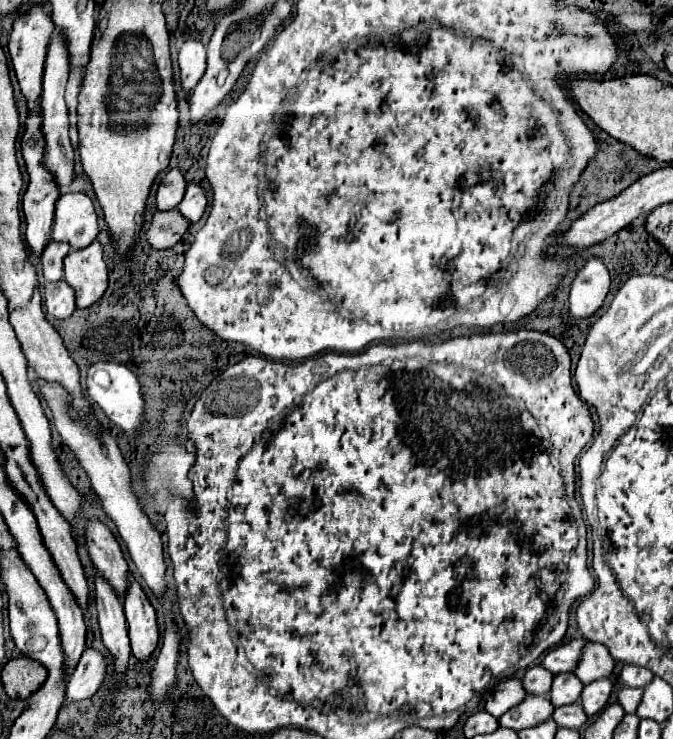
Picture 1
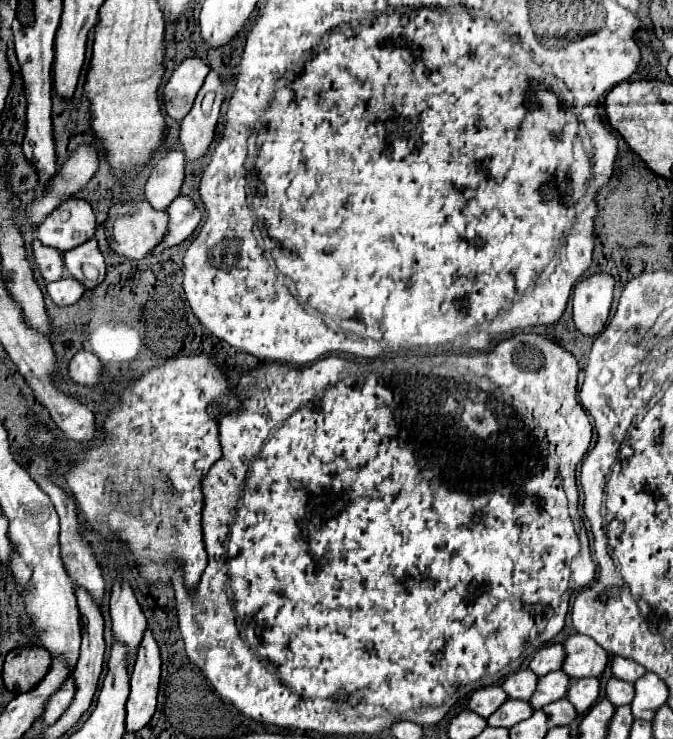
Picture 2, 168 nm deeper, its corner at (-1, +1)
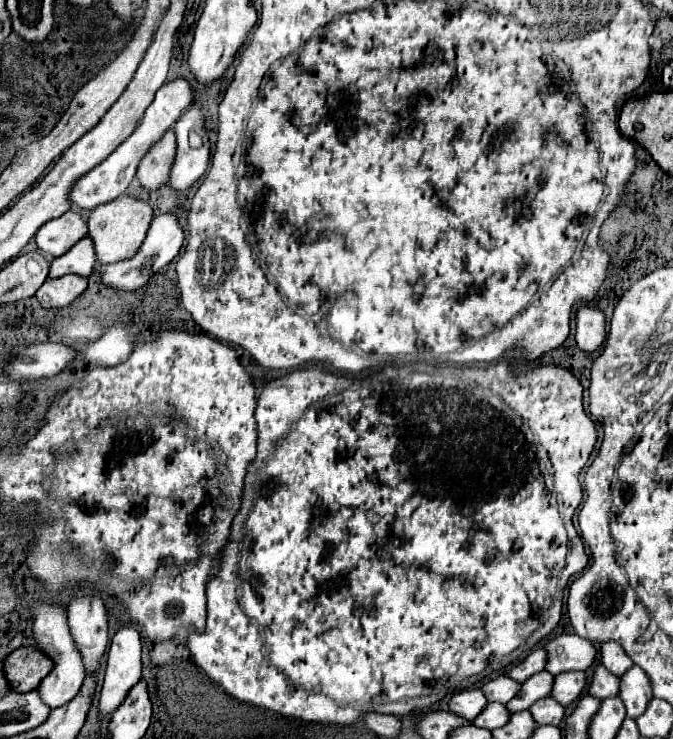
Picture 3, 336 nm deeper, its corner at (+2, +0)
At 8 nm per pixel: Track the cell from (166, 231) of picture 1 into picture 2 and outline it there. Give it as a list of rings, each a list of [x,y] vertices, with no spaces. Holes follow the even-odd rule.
[[[148,201],[130,203],[130,205],[116,205],[110,209],[106,219],[106,235],[108,243],[114,253],[128,257],[128,259],[144,259],[152,253],[154,245],[160,245],[164,233],[168,229],[168,213],[156,211]]]

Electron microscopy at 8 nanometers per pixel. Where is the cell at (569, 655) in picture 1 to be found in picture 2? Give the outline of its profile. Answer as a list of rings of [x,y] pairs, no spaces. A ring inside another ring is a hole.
[[[548,645],[548,647],[542,647],[534,659],[530,661],[530,669],[542,677],[546,673],[552,673],[552,671],[558,671],[562,669],[564,665],[564,647],[562,645]]]

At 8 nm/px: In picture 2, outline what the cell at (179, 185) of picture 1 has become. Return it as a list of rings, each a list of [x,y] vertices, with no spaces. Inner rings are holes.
[[[170,151],[150,173],[146,183],[146,199],[154,209],[166,209],[180,195],[184,183],[186,157],[182,151]]]

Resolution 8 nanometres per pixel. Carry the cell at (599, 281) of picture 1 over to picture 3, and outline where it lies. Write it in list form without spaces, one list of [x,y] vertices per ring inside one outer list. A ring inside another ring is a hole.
[[[583,306],[577,312],[577,332],[575,332],[577,346],[591,354],[599,350],[605,342],[605,316],[601,310]]]

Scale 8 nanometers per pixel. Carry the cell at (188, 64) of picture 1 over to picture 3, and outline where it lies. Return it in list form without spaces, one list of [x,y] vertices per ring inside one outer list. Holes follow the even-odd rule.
[[[177,78],[173,82],[163,84],[155,94],[153,104],[145,110],[145,116],[139,122],[139,126],[135,128],[135,132],[125,142],[121,142],[113,150],[113,154],[109,154],[101,164],[97,164],[93,170],[89,170],[83,178],[79,178],[73,184],[73,188],[69,192],[71,204],[75,204],[83,210],[83,208],[95,208],[99,204],[105,204],[105,202],[111,202],[111,200],[119,198],[127,190],[131,180],[135,178],[135,170],[137,170],[143,154],[149,150],[149,146],[153,146],[161,138],[161,134],[165,134],[167,128],[171,128],[181,118],[181,114],[189,108],[191,100],[193,100],[193,90],[191,90],[187,80]]]

